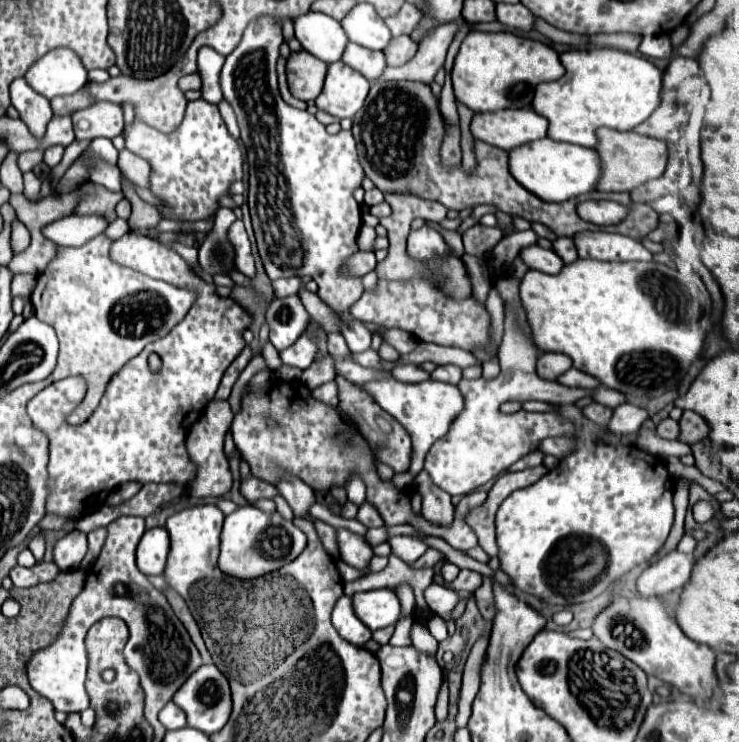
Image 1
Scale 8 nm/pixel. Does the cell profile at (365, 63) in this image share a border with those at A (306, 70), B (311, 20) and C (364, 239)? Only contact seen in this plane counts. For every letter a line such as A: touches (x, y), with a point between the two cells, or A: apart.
A: apart
B: touches (344, 51)
C: apart

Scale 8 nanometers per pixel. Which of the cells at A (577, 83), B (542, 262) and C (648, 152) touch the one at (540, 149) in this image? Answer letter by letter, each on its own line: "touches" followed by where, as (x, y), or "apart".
A: touches (570, 142)
B: apart
C: touches (603, 166)

